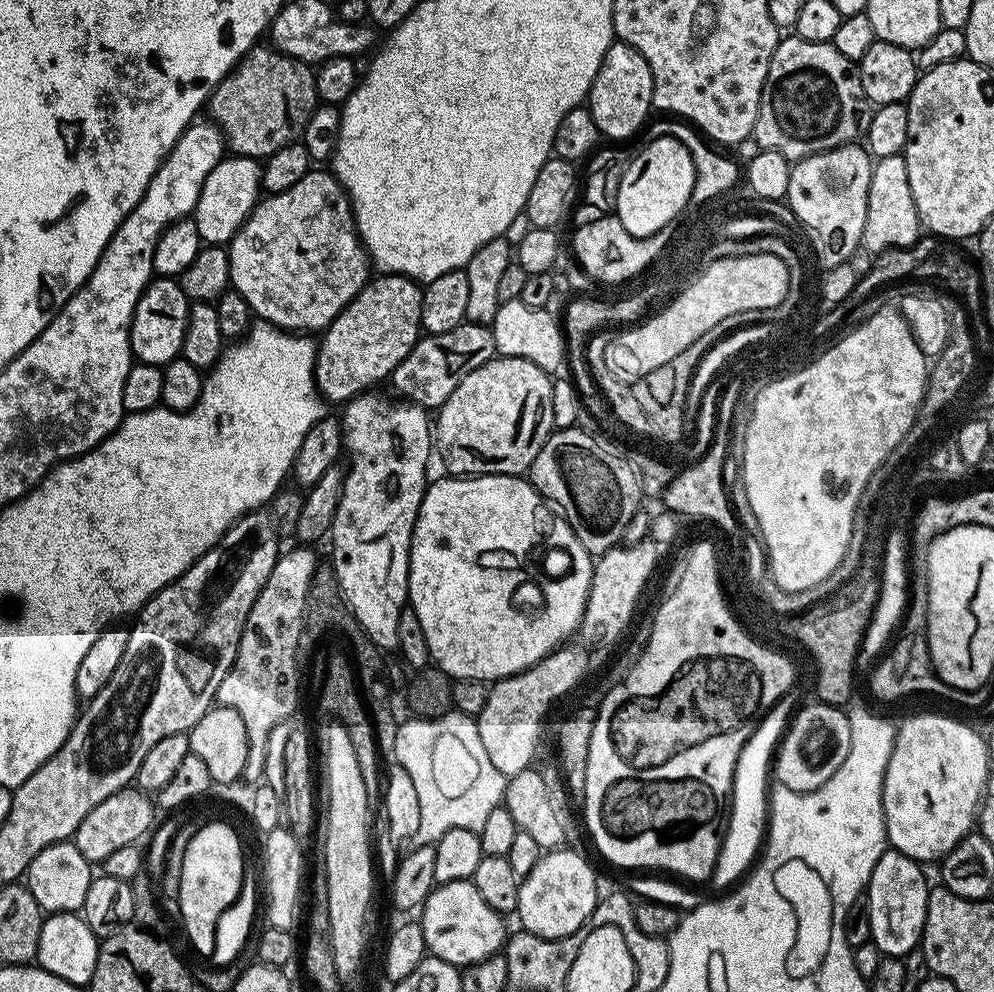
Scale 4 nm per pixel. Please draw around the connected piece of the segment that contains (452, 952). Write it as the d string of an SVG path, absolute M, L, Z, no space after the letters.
M471 880L437 884L424 899L418 915L425 949L431 955L457 966L481 963L497 955L506 943L505 917L482 902L482 894L478 894Z

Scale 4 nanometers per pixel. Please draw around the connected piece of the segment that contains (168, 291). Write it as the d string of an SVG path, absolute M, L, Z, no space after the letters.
M156 278L149 283L138 298L130 330L132 355L139 363L163 366L180 355L182 338L186 334L189 303L175 279Z

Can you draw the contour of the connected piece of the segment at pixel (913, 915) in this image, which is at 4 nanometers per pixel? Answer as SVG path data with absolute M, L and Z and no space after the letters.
M889 850L878 858L868 879L866 903L869 914L871 943L888 958L903 958L921 943L926 922L926 906L930 883L919 863L906 854Z

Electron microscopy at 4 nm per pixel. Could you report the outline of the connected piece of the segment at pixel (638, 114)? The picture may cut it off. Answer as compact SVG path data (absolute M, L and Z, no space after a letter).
M614 42L606 50L602 62L598 66L598 74L590 86L586 97L586 107L591 112L598 126L601 137L612 139L612 142L624 142L644 124L652 107L652 75L650 66L638 50L629 44Z

